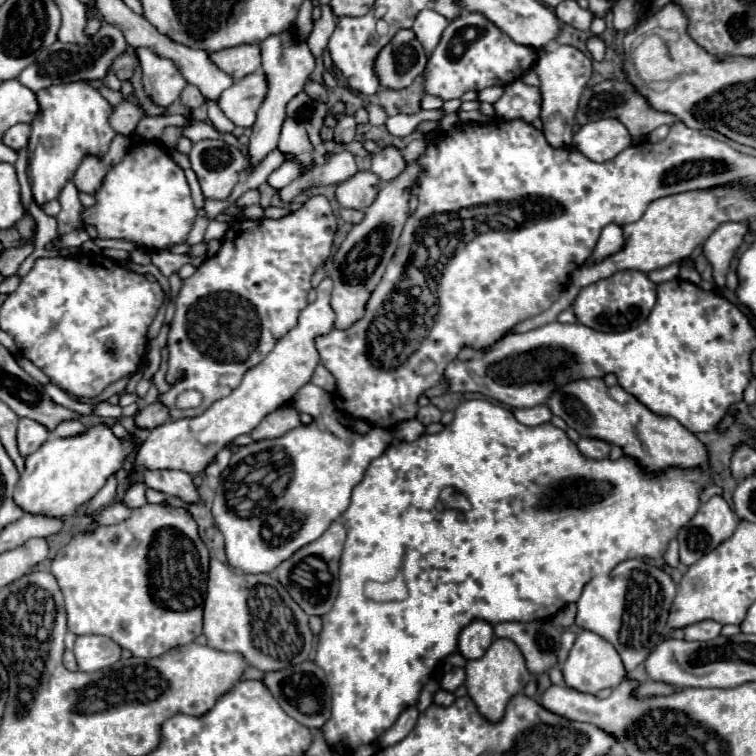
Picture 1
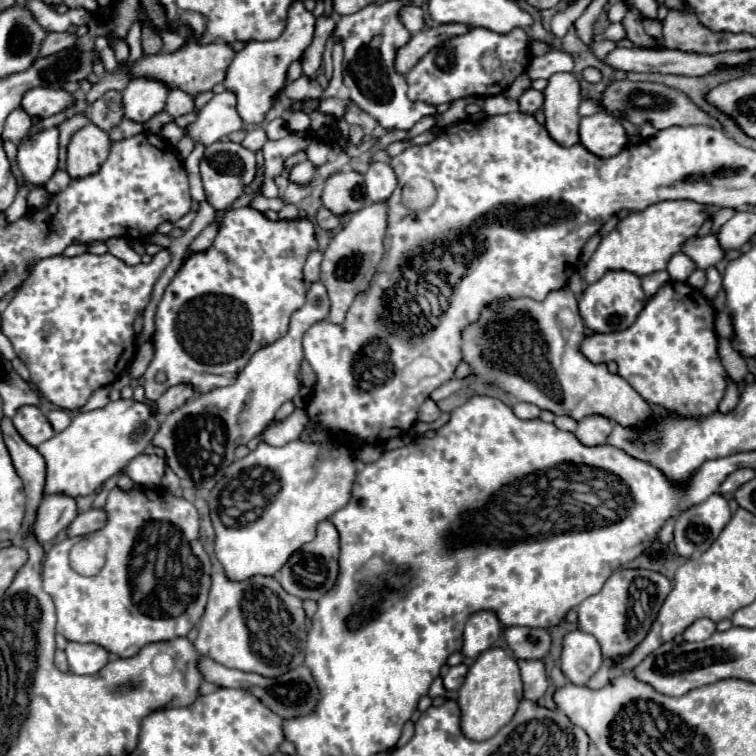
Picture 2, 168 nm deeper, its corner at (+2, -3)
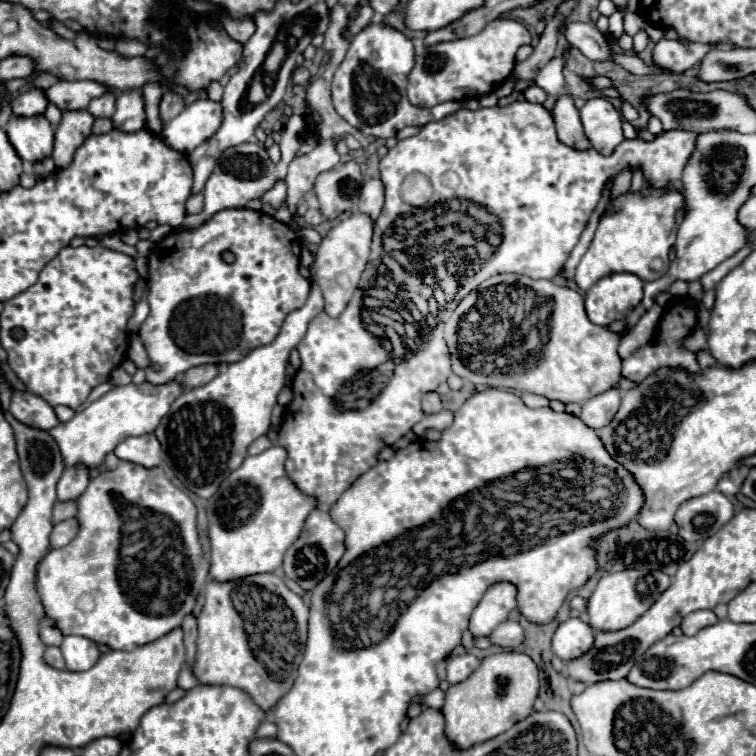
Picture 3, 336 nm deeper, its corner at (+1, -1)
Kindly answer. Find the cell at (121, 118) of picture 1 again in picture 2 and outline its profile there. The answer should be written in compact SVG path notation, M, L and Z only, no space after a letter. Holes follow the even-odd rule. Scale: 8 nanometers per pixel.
M116 90L106 92L100 100L92 104L90 110L90 120L104 132L110 132L116 128L124 118L124 104L122 104L122 94Z

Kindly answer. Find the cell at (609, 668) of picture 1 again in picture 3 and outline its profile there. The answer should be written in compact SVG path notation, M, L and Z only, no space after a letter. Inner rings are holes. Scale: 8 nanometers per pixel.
M577 616L561 622L551 640L553 654L561 660L573 660L573 656L581 656L581 652L587 652L591 646L593 628Z

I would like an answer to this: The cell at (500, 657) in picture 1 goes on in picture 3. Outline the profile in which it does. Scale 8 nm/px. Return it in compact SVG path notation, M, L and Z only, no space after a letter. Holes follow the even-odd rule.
M499 652L483 658L479 668L463 682L449 686L445 692L445 704L441 708L441 714L445 718L445 736L457 750L467 750L471 746L477 746L485 740L491 740L503 732L507 732L513 724L525 720L533 712L533 702L539 694L539 676L537 666L527 654L519 652Z

